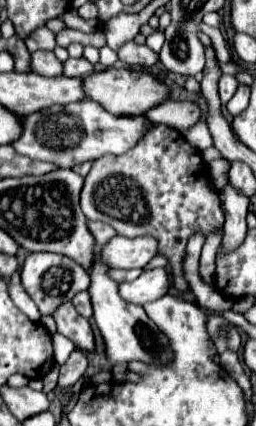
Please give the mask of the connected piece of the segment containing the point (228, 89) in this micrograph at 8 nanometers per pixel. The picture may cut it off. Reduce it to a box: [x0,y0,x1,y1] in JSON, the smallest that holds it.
[220,75,238,121]

